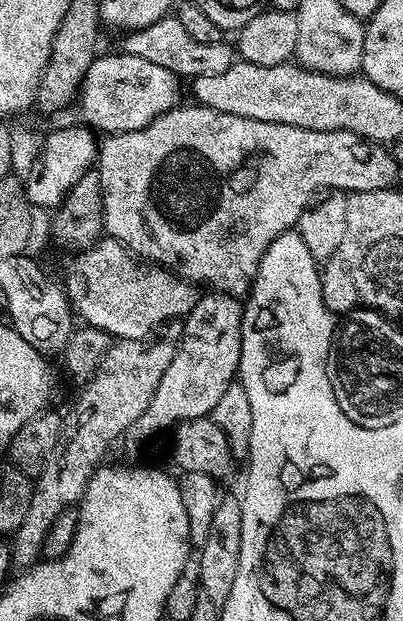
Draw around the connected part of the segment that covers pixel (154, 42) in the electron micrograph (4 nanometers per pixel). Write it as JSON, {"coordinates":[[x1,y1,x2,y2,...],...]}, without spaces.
{"coordinates":[[167,16,148,27,129,33,125,51,161,68,161,71,186,76,188,80,222,74,235,63,235,45,227,40,218,43,197,42,187,33,185,26,176,16]]}

